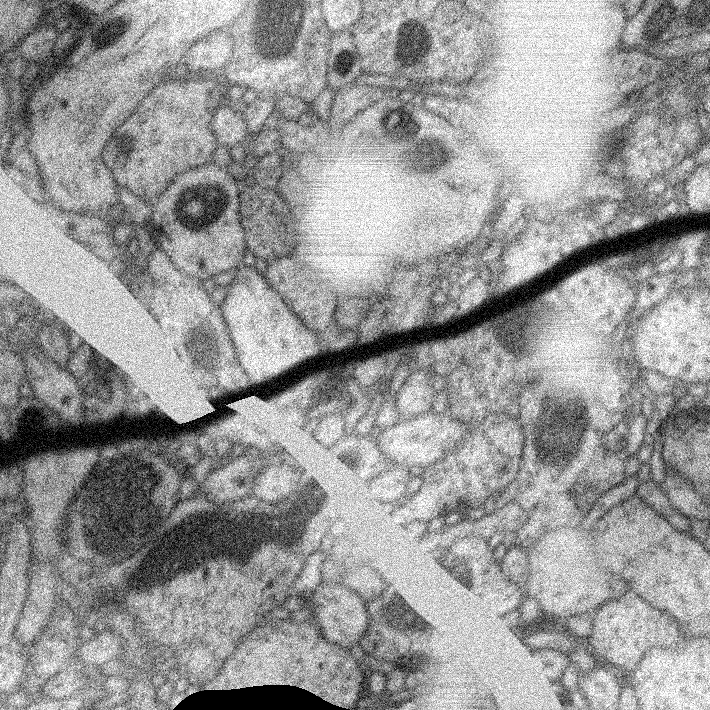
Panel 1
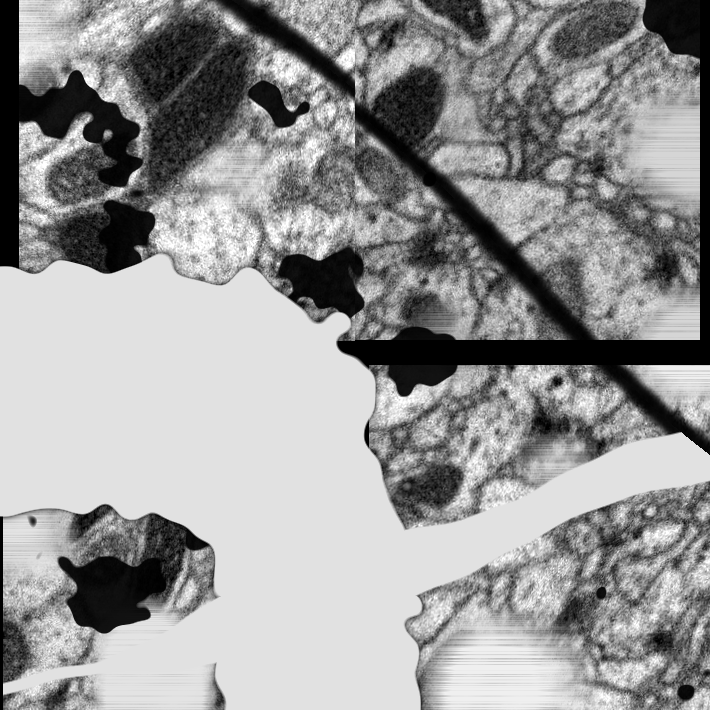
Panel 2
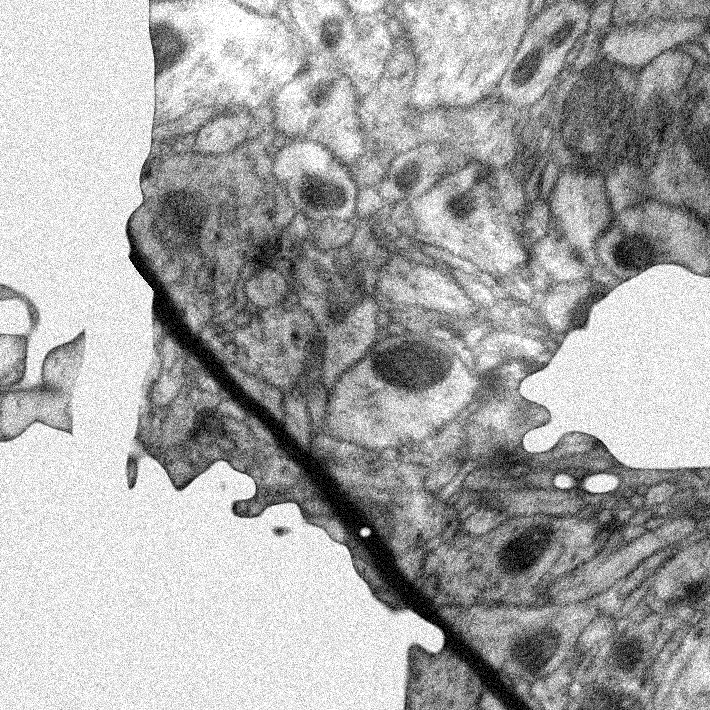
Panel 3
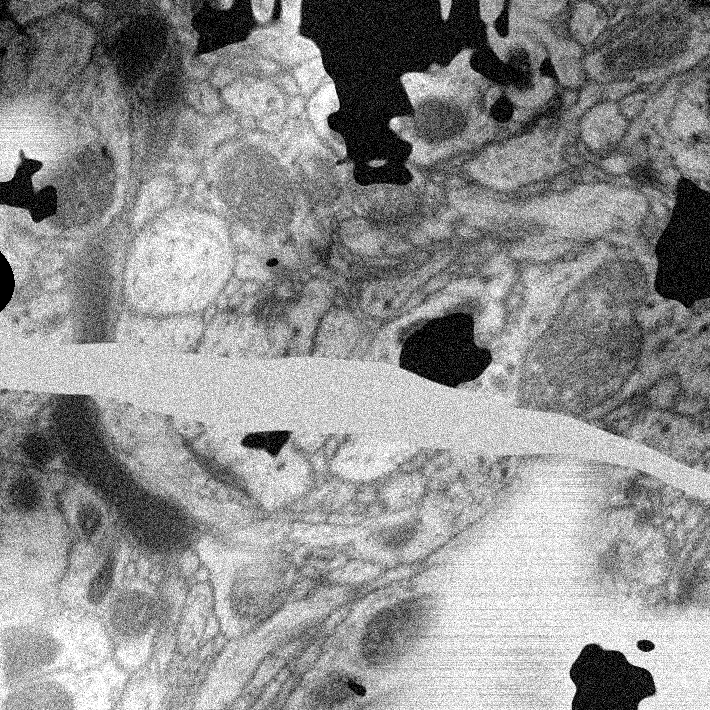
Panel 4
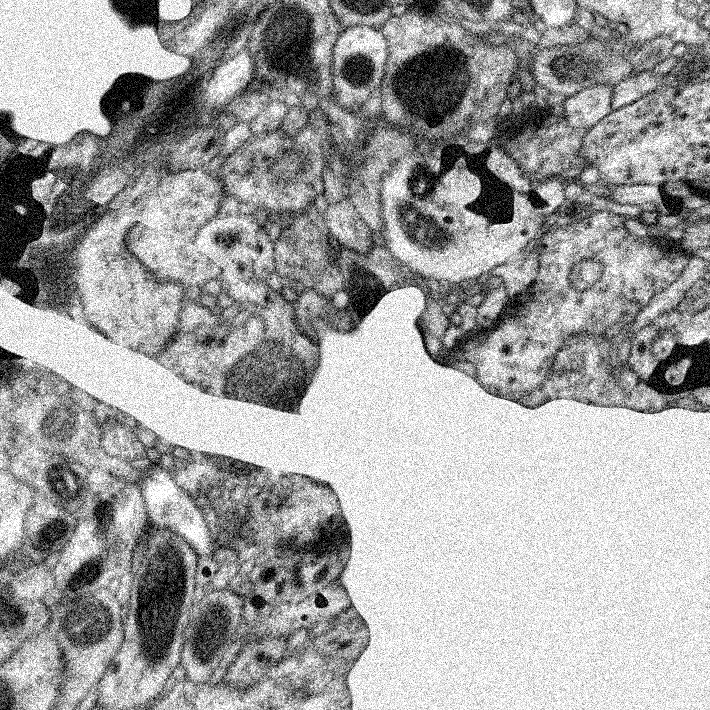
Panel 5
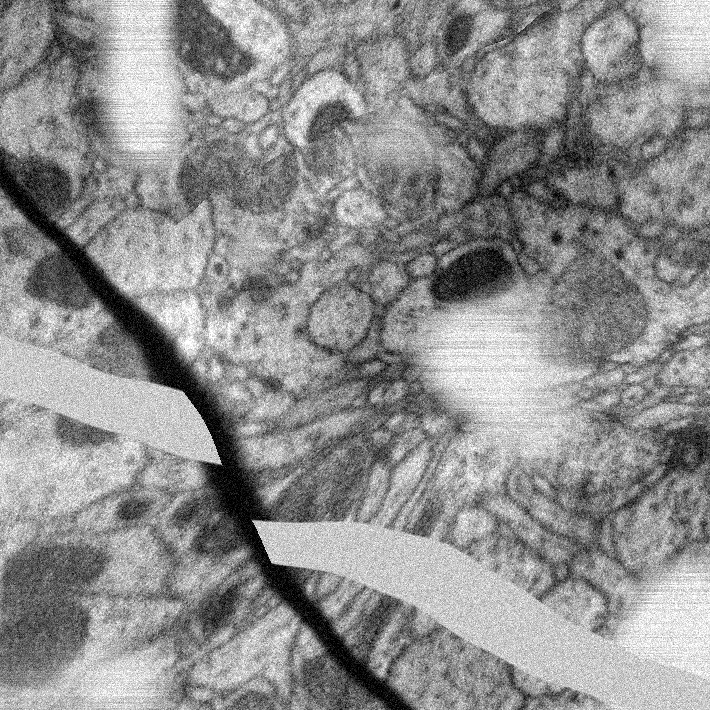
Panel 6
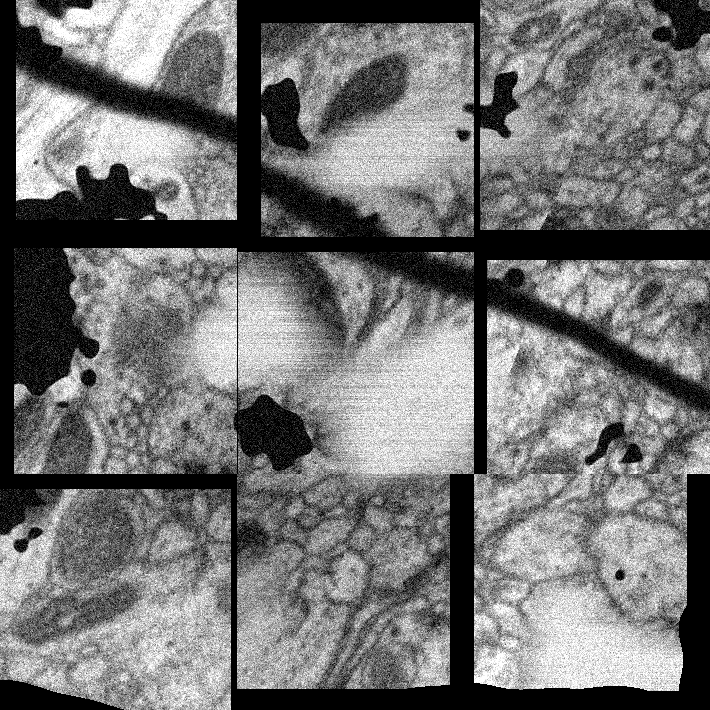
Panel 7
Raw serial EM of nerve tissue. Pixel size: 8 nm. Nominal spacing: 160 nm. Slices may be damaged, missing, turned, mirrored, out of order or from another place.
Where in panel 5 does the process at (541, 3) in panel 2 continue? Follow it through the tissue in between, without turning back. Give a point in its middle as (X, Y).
(553, 3)

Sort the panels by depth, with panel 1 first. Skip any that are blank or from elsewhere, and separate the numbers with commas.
1, 7, 5, 2, 4, 6, 3

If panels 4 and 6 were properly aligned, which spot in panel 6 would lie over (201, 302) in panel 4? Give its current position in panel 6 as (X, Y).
(193, 269)

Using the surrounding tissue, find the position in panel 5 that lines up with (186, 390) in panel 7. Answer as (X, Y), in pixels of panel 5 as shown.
(275, 485)

